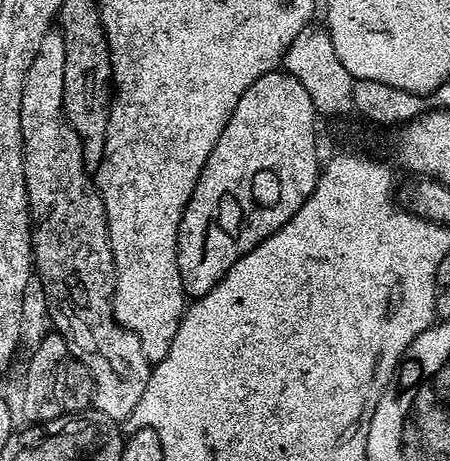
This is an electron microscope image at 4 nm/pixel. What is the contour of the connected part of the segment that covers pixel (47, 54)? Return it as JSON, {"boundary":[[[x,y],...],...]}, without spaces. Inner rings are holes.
{"boundary":[[[49,29],[41,37],[37,53],[33,57],[33,61],[29,65],[29,69],[23,75],[23,96],[21,97],[21,105],[19,112],[21,113],[21,129],[23,130],[23,145],[25,148],[26,158],[33,166],[39,170],[39,179],[43,182],[43,187],[47,190],[49,198],[49,209],[59,209],[59,213],[65,217],[65,233],[67,239],[73,239],[73,247],[75,253],[79,251],[79,263],[83,259],[83,267],[87,267],[87,271],[91,271],[91,275],[83,275],[85,283],[87,283],[87,293],[83,297],[87,297],[85,305],[49,305],[49,315],[55,322],[54,330],[63,336],[63,340],[67,342],[67,350],[74,358],[78,359],[80,363],[86,367],[87,372],[91,374],[91,382],[93,384],[93,407],[94,410],[99,410],[98,414],[104,420],[108,419],[123,419],[123,421],[130,420],[133,409],[137,409],[137,401],[141,401],[141,393],[145,393],[147,382],[151,376],[152,364],[148,363],[145,353],[141,349],[141,341],[137,341],[137,337],[131,331],[125,331],[118,323],[115,322],[115,310],[111,304],[112,299],[115,298],[115,258],[111,252],[111,242],[109,241],[109,233],[107,232],[107,218],[105,217],[105,209],[103,208],[103,199],[99,196],[99,189],[95,186],[92,176],[89,174],[88,168],[83,165],[83,150],[81,149],[81,141],[77,137],[77,133],[67,124],[67,117],[63,113],[63,90],[65,89],[65,41],[63,40],[63,32],[58,29]]]}

